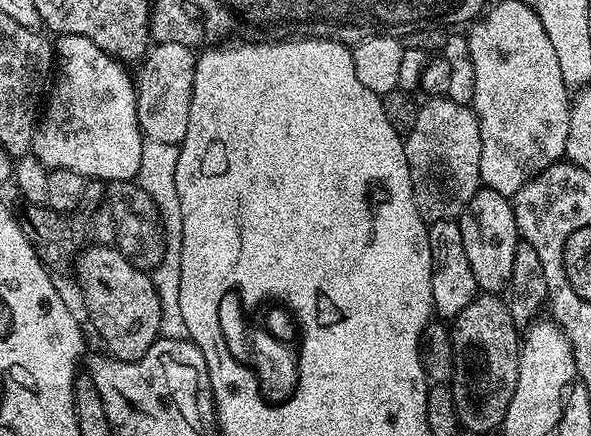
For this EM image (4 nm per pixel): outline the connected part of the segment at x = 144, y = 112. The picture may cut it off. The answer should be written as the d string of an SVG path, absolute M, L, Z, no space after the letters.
M158 42L140 63L141 75L136 75L137 119L141 133L148 141L180 147L187 132L191 112L193 77L197 60L194 51L183 44Z

